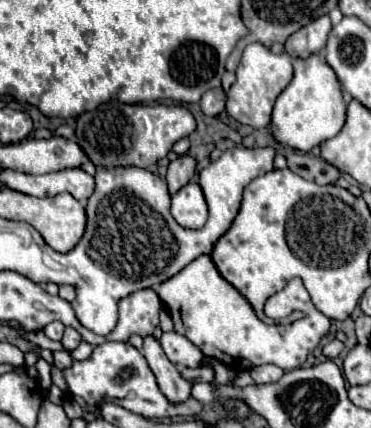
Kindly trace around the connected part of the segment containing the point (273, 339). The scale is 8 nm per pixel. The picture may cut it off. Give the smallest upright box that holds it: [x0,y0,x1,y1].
[156,255,330,371]

